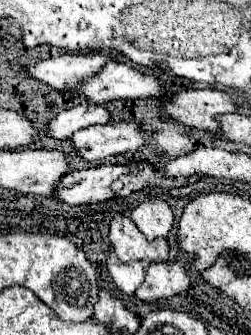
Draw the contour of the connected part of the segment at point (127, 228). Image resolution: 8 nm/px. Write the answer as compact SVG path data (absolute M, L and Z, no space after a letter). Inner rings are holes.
M118 216L110 222L108 234L116 256L122 262L130 260L148 260L148 262L166 262L168 260L168 242L164 238L148 240L128 216Z

